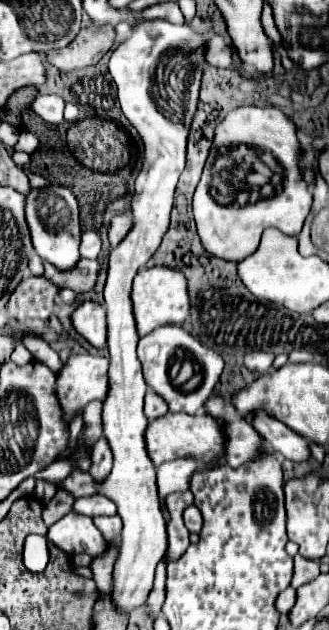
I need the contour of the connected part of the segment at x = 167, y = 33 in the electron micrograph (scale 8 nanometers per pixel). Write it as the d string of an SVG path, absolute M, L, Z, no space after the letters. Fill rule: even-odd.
M194 16L192 22L184 22L180 25L150 22L142 26L150 26L150 30L154 30L154 34L158 36L134 28L132 36L126 42L122 42L110 58L110 74L118 86L118 100L122 112L126 114L126 118L132 122L132 126L138 130L142 138L144 160L142 160L142 170L136 176L136 192L132 198L134 228L122 240L122 244L110 252L108 280L104 286L106 312L108 312L110 392L104 402L104 410L100 400L92 400L84 406L84 424L88 424L86 448L94 446L94 442L102 434L102 424L104 424L104 436L108 438L110 448L114 452L114 466L106 482L100 484L94 482L89 473L82 472L78 468L74 468L72 476L68 476L64 482L58 484L58 488L64 488L74 496L106 494L118 506L118 514L124 522L124 528L118 548L120 552L112 574L112 602L118 610L126 614L146 602L152 590L156 566L168 548L166 524L160 512L160 500L154 482L156 468L150 462L150 456L146 454L146 440L144 440L144 432L148 426L148 418L144 414L146 382L142 378L142 366L136 356L136 344L140 336L134 326L130 286L134 274L138 274L138 270L154 256L170 226L170 210L174 204L176 182L186 164L186 142L188 142L190 122L198 110L198 92L200 92L198 74L206 66L206 42L210 34L214 34L214 22L210 16Z

